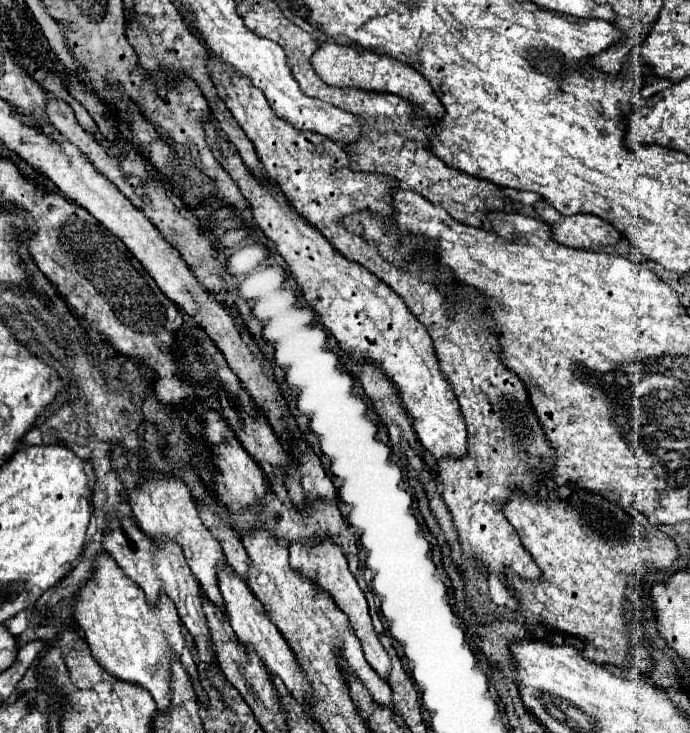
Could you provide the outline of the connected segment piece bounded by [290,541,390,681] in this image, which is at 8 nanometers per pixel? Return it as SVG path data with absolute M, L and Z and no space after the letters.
M324 541L316 547L306 547L302 543L292 543L290 545L290 567L298 573L298 575L304 575L308 581L312 581L320 591L326 591L330 593L330 597L334 599L334 603L346 613L346 617L350 619L352 627L354 627L354 633L358 635L358 639L362 641L362 649L364 649L364 655L366 655L366 661L370 663L370 667L380 675L380 679L388 681L390 677L390 657L388 653L384 651L374 627L372 627L372 621L370 621L370 613L368 613L368 603L366 603L366 597L364 593L360 591L354 575L350 573L348 569L348 561L342 553L342 549L330 541Z

